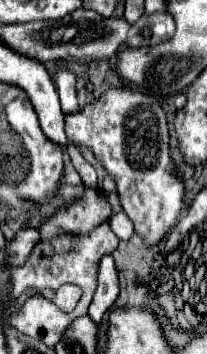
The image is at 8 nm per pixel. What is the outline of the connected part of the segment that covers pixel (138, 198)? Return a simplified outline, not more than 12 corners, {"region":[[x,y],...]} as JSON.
{"region":[[112,87],[66,113],[146,245],[184,201],[160,103]]}

